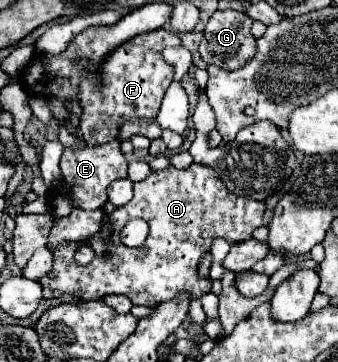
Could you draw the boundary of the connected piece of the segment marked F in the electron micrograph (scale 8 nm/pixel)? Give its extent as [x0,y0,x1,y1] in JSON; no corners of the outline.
[78,29,180,145]

